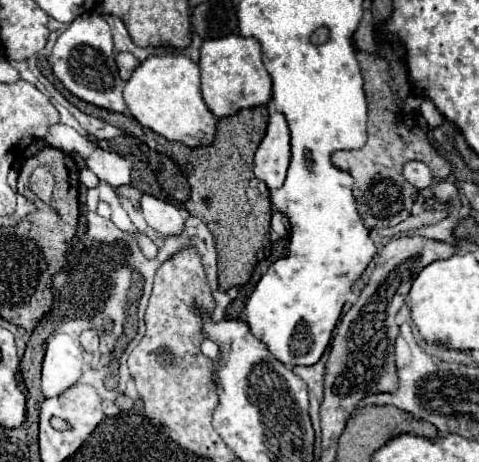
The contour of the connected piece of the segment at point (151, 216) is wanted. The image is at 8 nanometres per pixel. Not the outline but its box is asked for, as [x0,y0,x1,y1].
[142,196,184,236]

